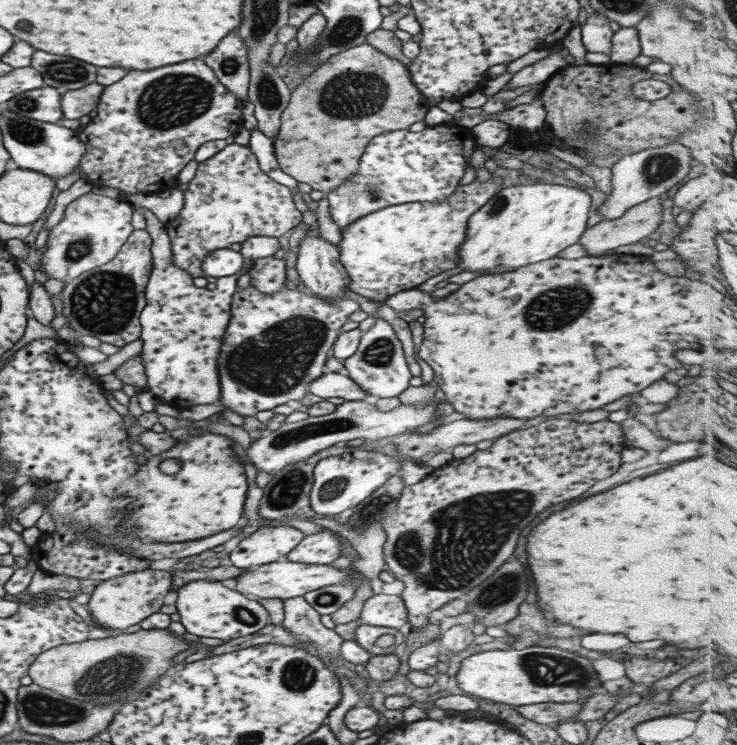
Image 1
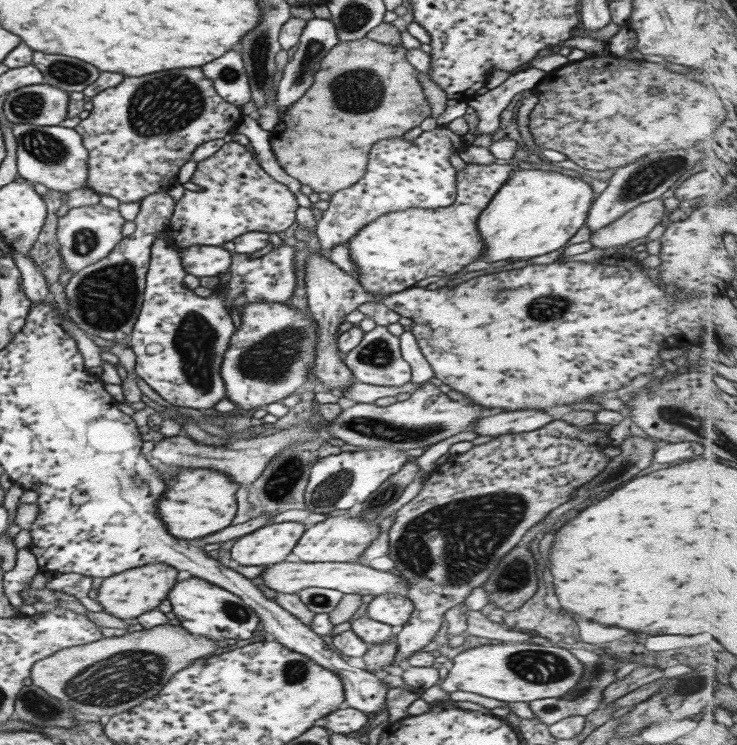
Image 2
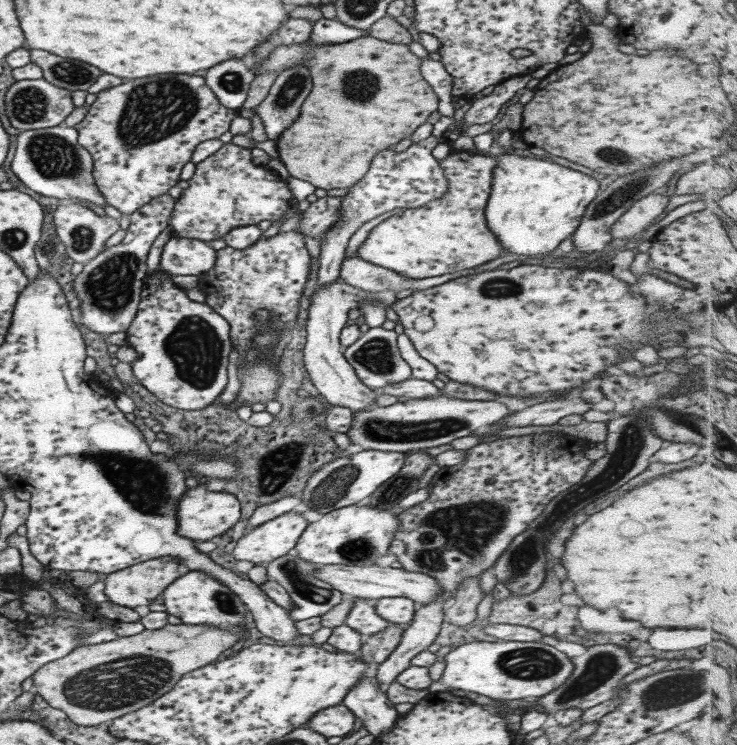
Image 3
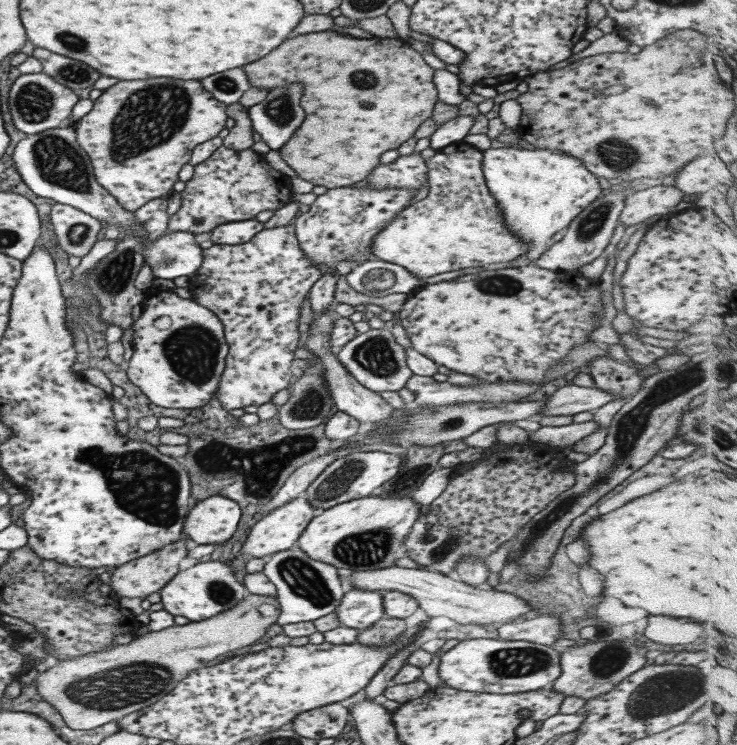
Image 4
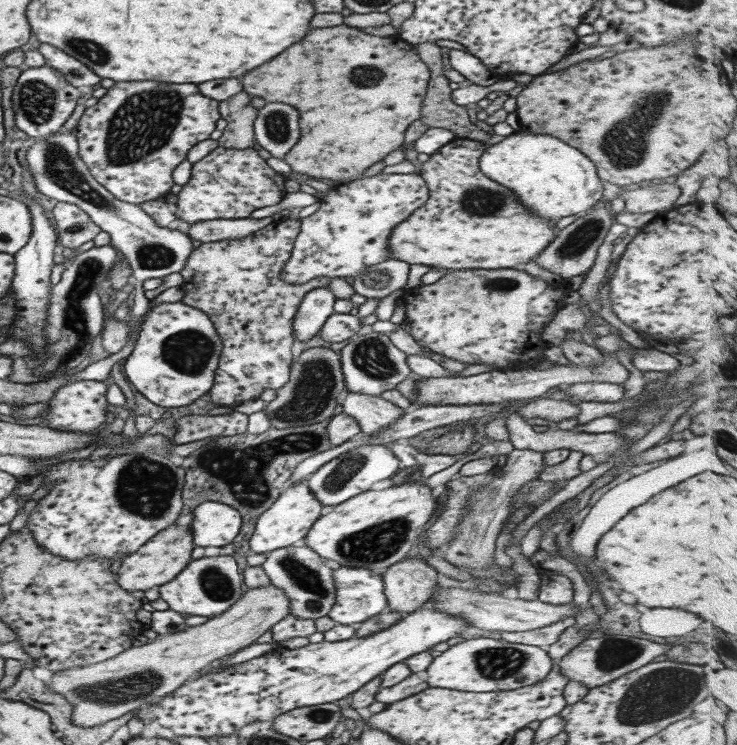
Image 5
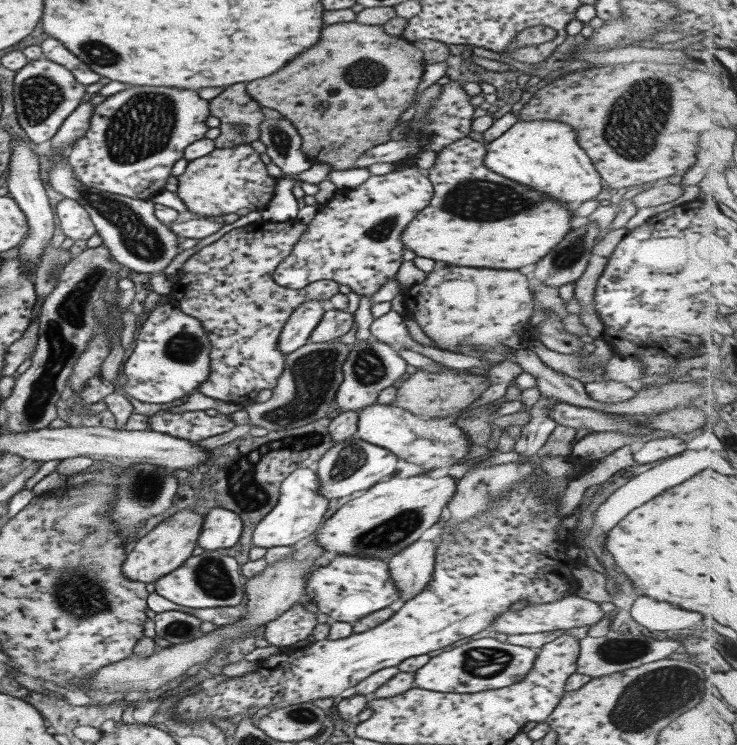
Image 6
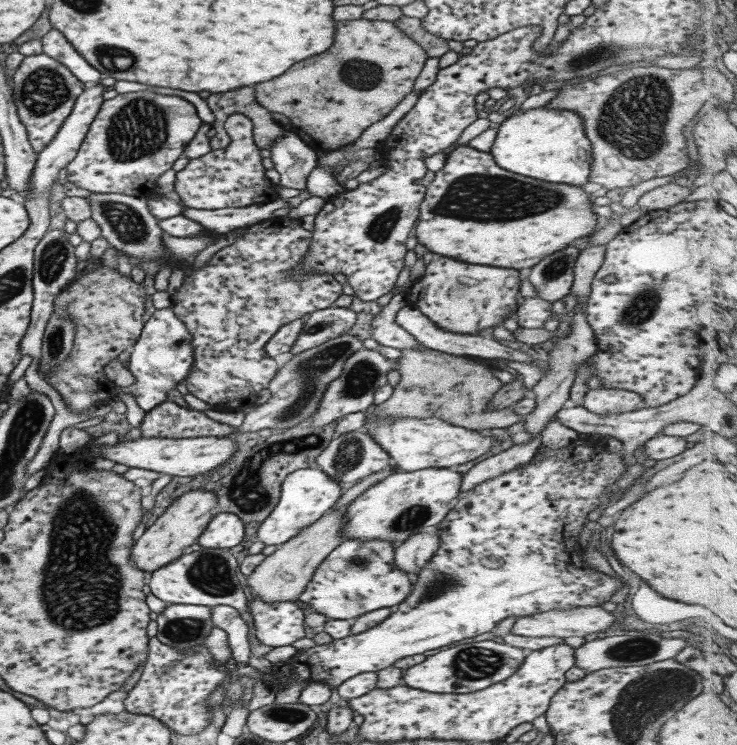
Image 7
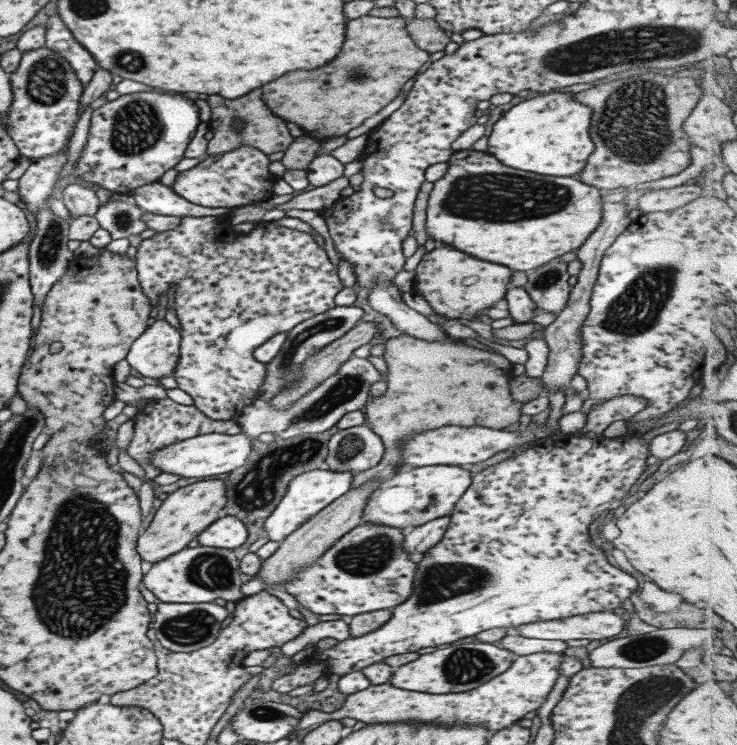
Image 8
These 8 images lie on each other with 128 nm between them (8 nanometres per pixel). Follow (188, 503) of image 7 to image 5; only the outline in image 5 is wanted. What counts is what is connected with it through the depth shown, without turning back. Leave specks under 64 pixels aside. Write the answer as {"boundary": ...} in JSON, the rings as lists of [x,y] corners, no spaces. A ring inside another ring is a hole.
{"boundary":[[[173,523],[170,527],[164,528],[153,535],[144,545],[139,546],[131,554],[128,554],[116,572],[115,582],[126,591],[144,591],[153,586],[161,586],[169,580],[173,580],[177,573],[191,559],[192,530],[190,525],[177,526]]]}

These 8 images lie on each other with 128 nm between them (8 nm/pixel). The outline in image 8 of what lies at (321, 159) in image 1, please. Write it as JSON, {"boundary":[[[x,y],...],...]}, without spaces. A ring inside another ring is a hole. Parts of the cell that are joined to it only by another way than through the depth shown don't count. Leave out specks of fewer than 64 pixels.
{"boundary":[[[363,15],[353,20],[349,20],[347,22],[347,28],[345,28],[345,40],[343,40],[343,46],[341,46],[341,50],[339,50],[339,54],[326,64],[325,66],[321,66],[321,68],[317,68],[315,72],[305,72],[305,70],[299,70],[299,72],[289,72],[289,74],[283,74],[283,76],[279,76],[277,80],[273,80],[273,82],[267,82],[261,90],[261,102],[267,105],[267,108],[278,117],[281,117],[286,122],[293,122],[299,126],[304,134],[307,134],[309,137],[313,137],[317,142],[321,142],[329,137],[341,136],[347,134],[349,130],[352,128],[357,128],[365,118],[369,118],[372,114],[375,114],[379,109],[383,108],[386,104],[389,104],[393,99],[396,98],[397,94],[401,86],[409,80],[417,70],[421,70],[423,68],[423,64],[427,62],[427,56],[430,54],[417,48],[415,43],[412,41],[410,36],[407,34],[404,19],[402,17],[393,17],[393,18],[377,18],[367,15]]]}

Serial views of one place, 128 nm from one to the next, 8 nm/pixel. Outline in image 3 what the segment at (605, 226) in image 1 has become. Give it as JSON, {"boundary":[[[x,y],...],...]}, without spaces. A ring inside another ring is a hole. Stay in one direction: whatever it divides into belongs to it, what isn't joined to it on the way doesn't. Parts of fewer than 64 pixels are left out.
{"boundary":[[[653,192],[631,204],[611,225],[609,234],[612,239],[629,238],[651,225],[655,216],[663,212],[668,197],[665,192]]]}

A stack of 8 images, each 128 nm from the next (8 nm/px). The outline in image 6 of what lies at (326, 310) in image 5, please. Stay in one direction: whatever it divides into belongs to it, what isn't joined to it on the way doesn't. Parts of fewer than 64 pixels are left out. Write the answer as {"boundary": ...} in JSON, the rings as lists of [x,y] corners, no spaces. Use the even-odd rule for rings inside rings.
{"boundary":[[[307,301],[295,308],[279,334],[277,349],[286,355],[308,343],[311,330],[325,314],[325,306],[323,301]]]}

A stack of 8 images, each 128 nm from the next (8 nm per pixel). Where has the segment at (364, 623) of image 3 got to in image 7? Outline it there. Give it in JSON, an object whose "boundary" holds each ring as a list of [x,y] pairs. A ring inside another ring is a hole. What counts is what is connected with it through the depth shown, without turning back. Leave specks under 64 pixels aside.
{"boundary":[[[342,539],[313,571],[309,583],[297,595],[317,614],[328,619],[347,620],[385,607],[395,608],[408,594],[411,579],[394,565],[393,544],[381,539]]]}

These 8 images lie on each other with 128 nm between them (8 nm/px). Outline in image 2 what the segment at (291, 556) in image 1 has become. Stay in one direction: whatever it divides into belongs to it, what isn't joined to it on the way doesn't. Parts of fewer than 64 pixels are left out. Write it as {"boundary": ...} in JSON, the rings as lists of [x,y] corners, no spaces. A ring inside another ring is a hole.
{"boundary":[[[347,515],[326,517],[304,529],[304,534],[296,542],[291,552],[301,562],[353,562],[363,554],[363,550],[379,536],[379,527],[365,517]]]}

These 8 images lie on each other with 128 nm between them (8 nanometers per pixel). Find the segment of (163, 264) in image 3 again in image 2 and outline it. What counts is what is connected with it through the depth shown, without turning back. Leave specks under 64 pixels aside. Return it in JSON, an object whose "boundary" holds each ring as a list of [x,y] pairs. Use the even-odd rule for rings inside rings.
{"boundary":[[[191,245],[187,249],[177,249],[181,266],[186,274],[219,276],[228,272],[230,253],[220,246]]]}

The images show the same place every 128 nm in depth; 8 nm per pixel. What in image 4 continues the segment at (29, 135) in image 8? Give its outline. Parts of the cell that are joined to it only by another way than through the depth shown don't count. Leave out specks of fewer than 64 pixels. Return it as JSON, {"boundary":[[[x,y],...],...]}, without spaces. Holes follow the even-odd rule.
{"boundary":[[[42,72],[20,74],[10,86],[7,94],[8,109],[12,123],[17,130],[37,134],[42,130],[55,128],[70,115],[71,107],[80,99],[75,92]]]}

